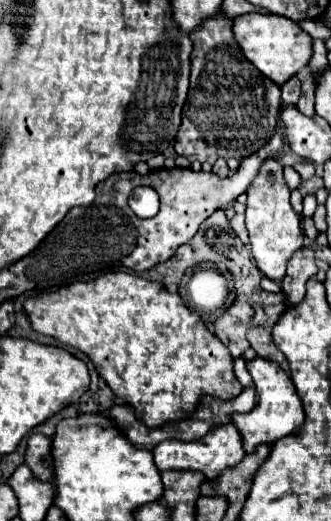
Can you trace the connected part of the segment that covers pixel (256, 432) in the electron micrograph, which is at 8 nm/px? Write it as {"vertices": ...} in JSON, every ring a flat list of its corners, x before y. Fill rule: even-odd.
{"vertices":[[255,358,247,364,247,370,257,386,257,404,251,412,245,414,231,414,231,422,237,426,241,438,243,438,243,450,245,454,251,454,251,450,255,450,257,444,271,444,275,440,281,440,285,436,289,436,291,432,295,432,303,420,303,406,301,400,295,392,295,386,291,382,291,378,287,374,283,374,283,370,279,366,275,366,275,362,263,360,263,358]]}

